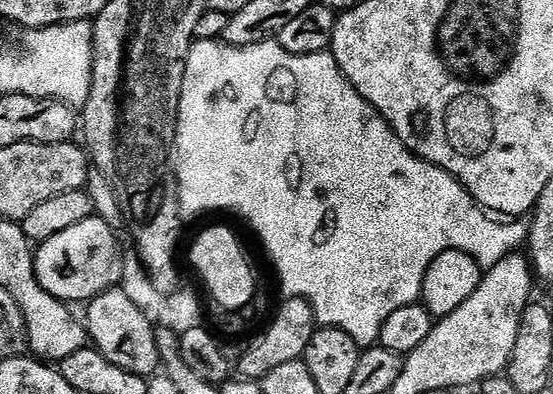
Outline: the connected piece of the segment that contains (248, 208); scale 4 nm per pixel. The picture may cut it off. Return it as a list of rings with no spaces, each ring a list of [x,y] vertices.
[[[200,39],[193,44],[192,57],[186,61],[182,82],[178,196],[183,216],[202,215],[205,211],[235,211],[240,218],[247,219],[278,270],[278,279],[282,282],[281,294],[292,299],[308,300],[314,310],[314,318],[321,326],[344,329],[344,333],[351,335],[362,349],[378,343],[384,321],[388,321],[388,317],[392,317],[396,309],[404,309],[404,305],[412,305],[421,300],[424,273],[428,273],[428,265],[432,265],[432,261],[436,261],[440,253],[468,253],[468,257],[475,259],[479,267],[489,269],[504,261],[504,257],[515,254],[521,248],[518,246],[521,243],[523,246],[530,237],[530,224],[525,218],[503,221],[487,213],[468,194],[459,179],[453,179],[444,169],[412,154],[402,144],[400,137],[396,137],[384,116],[370,103],[366,103],[364,97],[360,97],[358,90],[350,84],[348,77],[344,77],[330,51],[293,55],[276,41],[243,47],[229,47],[225,41],[216,39]]]

